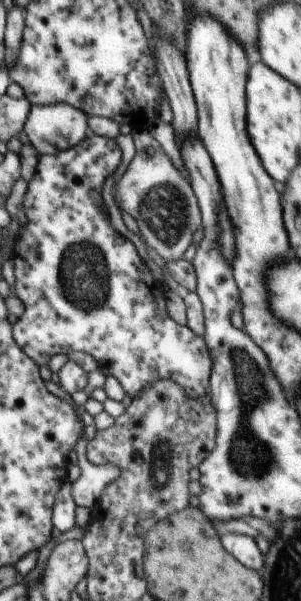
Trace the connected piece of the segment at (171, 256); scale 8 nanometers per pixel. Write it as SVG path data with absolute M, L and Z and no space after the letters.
M147 130L133 131L131 133L136 145L136 153L129 163L125 174L117 185L117 205L137 221L140 237L146 240L146 245L151 247L165 262L174 262L182 259L183 253L193 244L193 233L202 225L202 215L197 196L193 191L190 181L181 174L173 165L163 147Z

